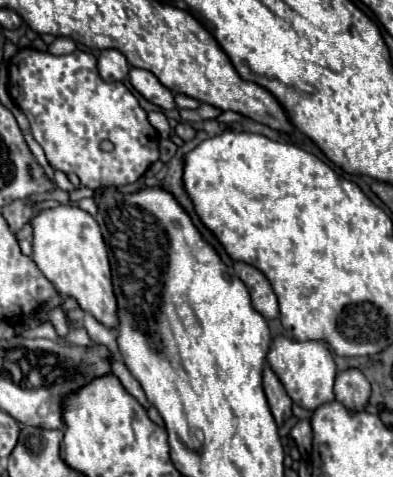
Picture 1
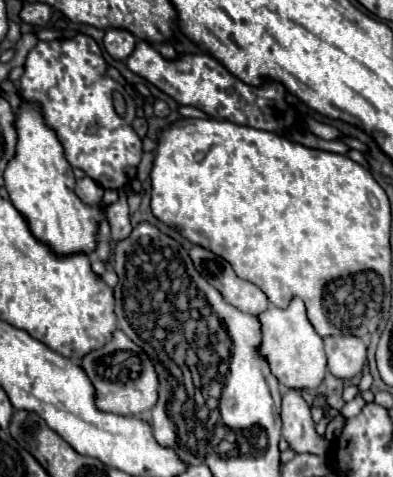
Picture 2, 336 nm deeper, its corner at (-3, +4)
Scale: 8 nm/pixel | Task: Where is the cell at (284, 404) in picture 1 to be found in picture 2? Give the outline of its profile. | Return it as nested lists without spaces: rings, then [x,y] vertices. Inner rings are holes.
[[[288,390],[282,396],[282,422],[282,436],[294,452],[310,452],[318,456],[328,454],[330,442],[318,436],[310,414],[310,404],[298,390]]]

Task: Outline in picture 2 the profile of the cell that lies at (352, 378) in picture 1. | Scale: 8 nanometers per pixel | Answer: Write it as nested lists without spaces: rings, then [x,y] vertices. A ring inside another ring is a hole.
[[[326,336],[324,338],[328,370],[342,380],[352,380],[362,372],[366,360],[366,344],[356,336]]]

